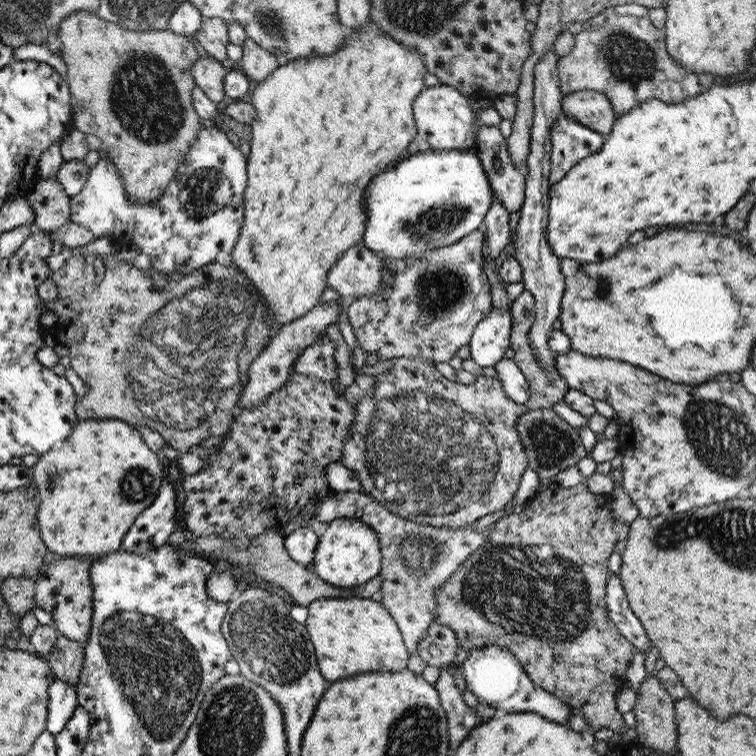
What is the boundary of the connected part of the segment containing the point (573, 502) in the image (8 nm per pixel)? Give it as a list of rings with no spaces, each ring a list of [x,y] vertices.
[[[552,483],[546,489],[540,492],[538,491],[520,513],[511,512],[510,515],[506,514],[503,517],[498,517],[494,531],[488,537],[486,544],[482,545],[482,548],[478,548],[474,554],[470,554],[470,558],[446,580],[444,586],[436,588],[438,589],[438,592],[436,592],[438,606],[436,606],[435,622],[450,627],[459,638],[459,645],[467,652],[493,645],[512,652],[522,666],[522,669],[530,676],[530,679],[534,681],[535,685],[561,699],[570,708],[580,709],[581,716],[584,717],[584,720],[588,721],[590,726],[587,732],[582,734],[586,738],[591,740],[597,730],[600,730],[602,727],[608,727],[614,733],[621,731],[623,740],[636,740],[636,736],[628,738],[628,734],[635,732],[635,729],[626,726],[624,719],[622,719],[622,713],[618,710],[617,703],[615,702],[617,693],[624,686],[627,686],[626,671],[630,667],[633,656],[638,650],[634,644],[631,644],[618,631],[618,627],[616,627],[614,621],[610,618],[606,604],[606,591],[609,577],[608,558],[610,558],[610,554],[615,550],[617,543],[626,540],[630,531],[628,524],[616,520],[613,517],[612,499],[611,493],[594,494],[590,492],[586,483],[579,483],[575,487],[569,488]]]

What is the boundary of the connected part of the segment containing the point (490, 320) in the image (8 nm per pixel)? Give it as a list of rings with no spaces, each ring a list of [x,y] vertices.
[[[493,308],[488,316],[478,321],[468,346],[470,358],[478,366],[494,366],[504,358],[506,348],[510,346],[512,313],[504,309]]]

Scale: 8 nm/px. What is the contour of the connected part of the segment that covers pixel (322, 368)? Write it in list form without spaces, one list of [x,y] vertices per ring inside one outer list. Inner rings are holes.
[[[320,336],[307,346],[293,363],[298,374],[306,374],[310,378],[320,378],[324,382],[335,382],[338,376],[338,365],[334,359],[337,344],[326,336]]]

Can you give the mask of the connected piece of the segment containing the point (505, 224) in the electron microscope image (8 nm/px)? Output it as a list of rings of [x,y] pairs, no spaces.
[[[494,194],[488,211],[483,228],[488,238],[488,258],[495,261],[510,246],[512,233],[509,228],[508,210],[502,206],[500,200],[495,198]]]

